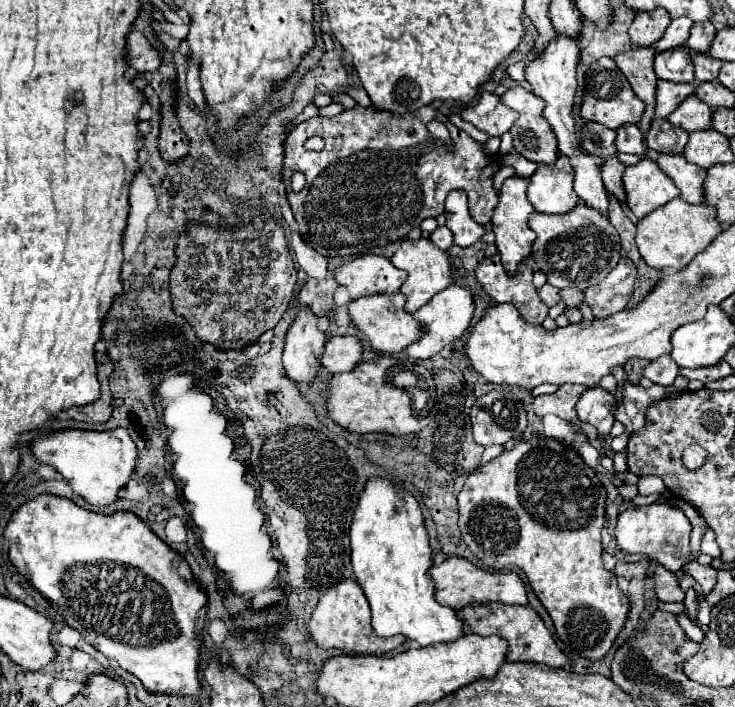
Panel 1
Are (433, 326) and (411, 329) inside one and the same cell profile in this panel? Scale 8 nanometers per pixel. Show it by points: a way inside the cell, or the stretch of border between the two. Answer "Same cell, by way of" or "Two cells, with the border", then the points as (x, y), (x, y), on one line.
Two cells, with the border (402, 355), (404, 349), (407, 349), (410, 345), (416, 344), (422, 338), (422, 324), (419, 321), (416, 321), (416, 318), (413, 316), (413, 314)

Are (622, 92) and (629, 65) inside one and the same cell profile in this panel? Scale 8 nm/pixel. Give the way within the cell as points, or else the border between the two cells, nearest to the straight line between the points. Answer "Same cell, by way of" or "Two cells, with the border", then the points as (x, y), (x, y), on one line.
Two cells, with the border (614, 59), (618, 69), (620, 69), (628, 83), (632, 86), (636, 97), (645, 103), (645, 111), (639, 126)

